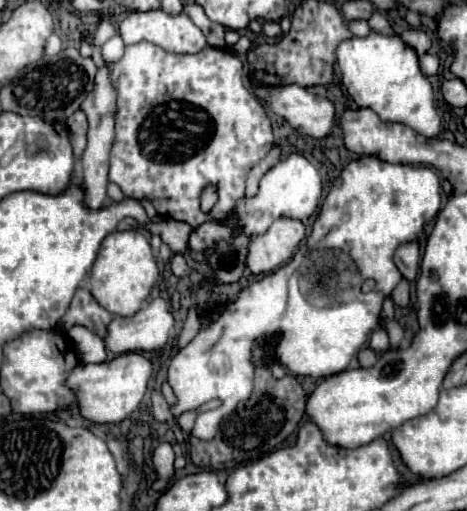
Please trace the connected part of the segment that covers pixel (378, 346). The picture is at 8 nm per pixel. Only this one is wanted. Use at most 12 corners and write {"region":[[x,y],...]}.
{"region":[[377,329],[369,337],[369,347],[375,351],[389,349],[385,329]]}

